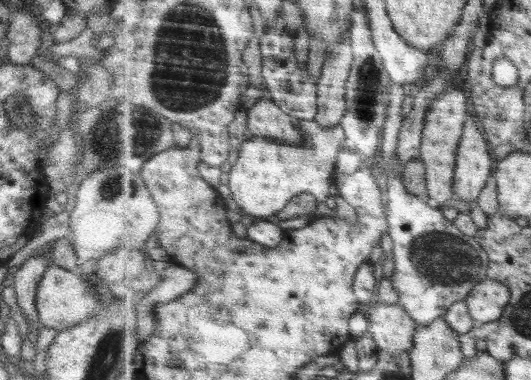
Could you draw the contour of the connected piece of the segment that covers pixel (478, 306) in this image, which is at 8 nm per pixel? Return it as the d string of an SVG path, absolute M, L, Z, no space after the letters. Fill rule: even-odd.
M486 279L469 294L468 301L474 320L481 324L500 321L511 304L512 291L508 284Z

